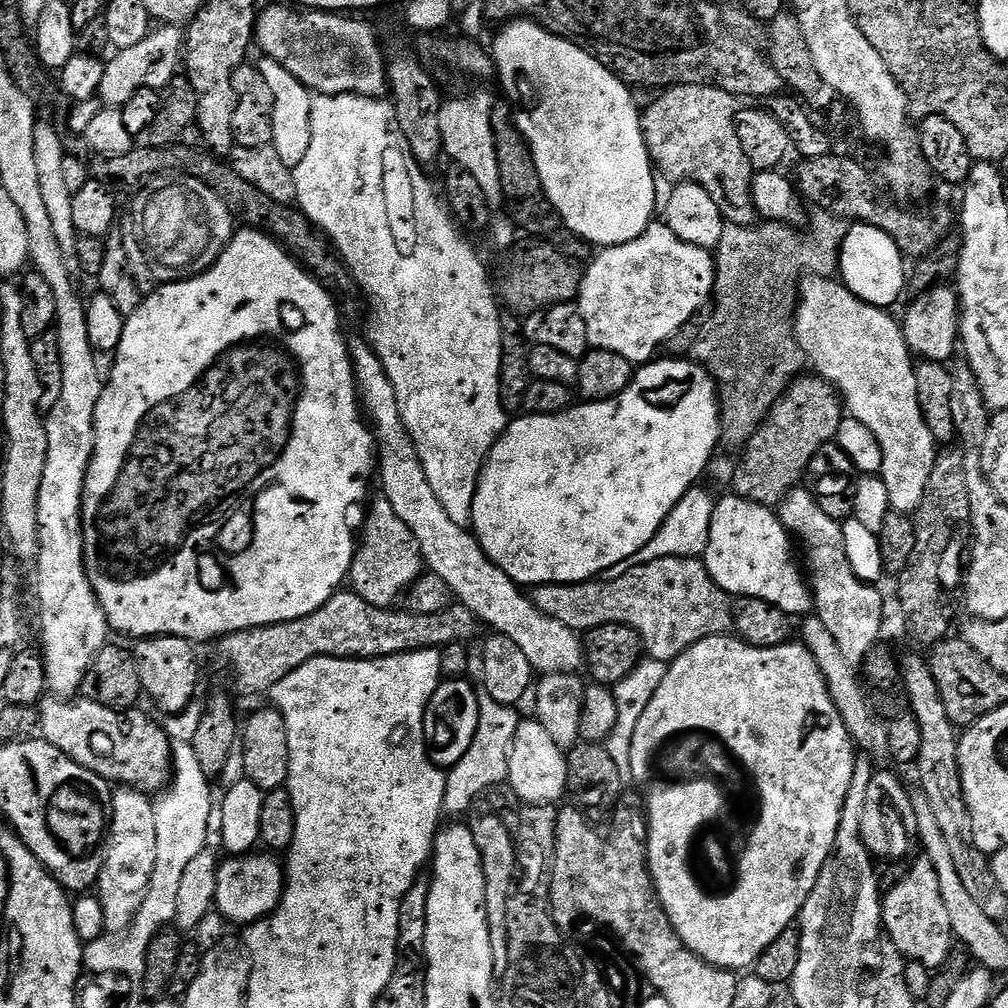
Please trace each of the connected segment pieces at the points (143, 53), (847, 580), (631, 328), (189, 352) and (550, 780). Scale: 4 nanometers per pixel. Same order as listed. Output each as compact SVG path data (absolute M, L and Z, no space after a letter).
M160 26L150 33L138 46L130 46L130 50L119 50L116 57L104 65L104 77L98 93L98 99L105 108L126 106L134 94L143 88L162 90L181 71L186 32L180 26Z
M798 486L782 503L778 505L778 515L789 537L804 551L808 559L806 576L810 581L812 603L815 615L826 622L830 634L842 649L846 662L853 666L863 665L866 654L877 647L880 627L884 624L884 600L880 597L880 588L859 580L846 558L846 546L842 542L841 521L830 518L818 506L807 487Z
M653 222L648 225L647 230L638 238L634 238L625 244L615 244L613 248L606 248L597 251L596 261L594 259L587 265L584 272L584 280L580 283L580 295L578 297L578 307L582 318L586 318L586 334L588 343L592 348L610 350L614 354L622 354L634 366L643 366L657 355L656 347L667 345L669 338L684 325L685 322L698 310L698 306L709 303L716 286L716 262L713 253L706 248L699 248L691 245L690 242L683 241L674 230L668 228L664 222Z
M244 228L244 229L243 229L243 230L240 230L240 231L237 231L237 232L236 232L236 233L235 233L235 235L233 235L233 238L232 238L232 241L230 241L230 243L228 243L228 245L227 245L227 246L225 246L225 248L224 248L224 252L223 252L223 254L222 254L222 255L221 255L221 256L219 256L219 258L218 258L218 259L217 259L217 260L216 260L216 261L215 261L215 262L214 262L214 263L213 263L213 264L212 264L212 265L211 265L211 266L209 266L209 268L208 268L208 269L207 269L207 270L206 270L206 271L204 271L204 272L202 272L202 273L200 273L200 275L199 275L199 276L192 276L192 277L190 277L190 278L189 278L189 280L178 280L178 281L175 281L175 282L164 282L164 283L161 283L161 284L160 284L160 285L159 285L159 287L157 287L157 289L156 289L156 291L155 291L155 292L149 292L149 293L147 293L147 295L145 295L145 296L144 296L144 297L143 297L143 299L141 299L141 301L140 301L140 305L139 305L139 306L138 306L138 310L137 310L137 311L136 311L136 313L135 313L135 314L133 314L133 316L130 316L130 317L127 317L127 319L125 319L125 321L124 321L124 329L123 329L123 330L122 330L122 342L121 342L121 343L120 343L120 345L119 345L119 346L118 346L118 347L117 347L117 348L116 348L116 351L115 351L115 353L114 353L114 355L115 355L115 360L114 360L114 362L113 362L113 374L112 374L112 377L111 377L111 378L110 378L110 380L109 380L109 382L108 382L108 384L105 384L105 385L104 385L104 393L102 393L102 395L101 395L101 396L100 396L100 401L99 401L99 402L98 402L98 406L97 406L97 407L96 407L96 445L95 445L95 446L94 446L94 450L93 450L93 451L92 451L92 461L91 461L91 462L90 462L90 466L89 466L89 467L88 467L88 473L87 473L87 474L86 474L86 478L85 478L85 479L84 479L84 505L83 505L83 506L82 506L82 507L80 507L80 514L81 514L81 517L82 517L82 531L83 531L83 534L84 534L84 569L86 569L86 571L88 571L88 581L89 581L89 582L90 582L90 586L91 586L91 587L92 587L92 592L93 592L93 593L94 593L94 595L96 595L96 600L97 600L97 602L99 602L99 604L100 604L100 608L101 608L101 610L102 610L102 611L103 611L103 612L104 612L104 617L106 617L106 618L107 618L107 619L108 619L108 626L109 626L109 629L111 629L111 631L112 631L112 632L113 632L113 633L116 633L116 632L121 632L121 634L122 634L122 635L124 635L124 636L132 636L132 637L131 637L131 638L147 638L147 637L149 637L149 636L180 636L180 637L182 637L182 639L183 639L183 640L191 640L191 641L193 641L193 642L199 642L199 640L213 640L213 642L216 642L216 641L219 641L219 640L220 640L220 639L221 639L221 638L223 638L223 637L226 637L226 636L228 636L228 635L229 635L229 634L230 634L230 633L232 633L232 632L241 632L241 631L242 631L242 630L246 630L246 629L247 629L247 628L265 628L265 627L266 627L266 625L267 625L267 624L281 624L281 623L282 623L282 622L290 622L290 621L291 621L291 620L297 620L297 619L298 619L298 618L302 618L302 617L303 617L303 616L305 616L305 615L306 615L306 614L314 614L314 610L318 610L318 606L322 606L322 605L323 605L323 604L324 604L324 603L325 603L325 602L327 602L327 601L328 601L328 599L330 599L330 597L331 597L331 596L333 596L333 595L334 595L334 594L335 594L335 593L336 593L336 592L337 592L337 590L338 590L338 589L339 589L339 588L340 588L340 587L341 587L341 585L343 585L343 584L340 584L340 583L342 583L342 582L343 582L343 580L344 580L344 583L345 583L345 581L347 581L347 580L348 580L348 579L349 579L349 576L350 576L350 573L351 573L351 571L352 571L352 555L353 555L353 554L354 554L354 553L355 553L355 552L356 552L356 549L357 549L357 547L358 547L358 544L357 544L357 541L356 541L356 540L355 540L355 539L354 539L354 536L353 536L353 540L352 540L352 532L356 532L356 533L359 533L359 532L360 532L360 531L361 531L361 528L362 528L362 525L363 525L363 522L364 522L364 517L365 517L365 515L366 515L366 501L367 501L367 500L368 500L368 499L369 499L369 496L370 496L370 491L369 491L369 492L368 492L368 483L370 483L370 482L371 482L371 480L372 480L372 483L373 483L373 480L374 480L374 433L373 433L373 431L372 431L372 429L371 429L371 427L370 427L370 424L369 424L369 421L368 421L368 420L367 420L367 419L365 419L365 417L364 417L364 416L363 416L363 415L362 415L362 408L361 408L361 405L360 405L360 404L359 404L359 403L358 403L358 393L357 393L357 390L356 390L356 375L354 375L354 373L353 373L353 372L352 372L352 358L351 358L351 356L349 356L349 354L348 354L348 340L347 340L347 339L346 339L346 335L345 335L345 336L344 336L344 332L343 332L343 330L342 330L342 329L340 329L340 312L339 312L339 310L338 310L338 309L336 309L336 304L335 304L335 303L336 303L336 304L337 304L337 301L336 301L336 300L335 300L335 299L334 299L334 297L333 297L333 295L332 295L332 293L331 293L331 292L329 292L329 291L328 291L328 289L327 289L327 288L325 288L325 287L324 287L324 285L323 285L323 284L321 284L321 283L320 283L320 281L318 281L318 280L316 280L316 279L315 279L315 278L314 278L314 277L312 277L312 275L311 275L311 274L309 274L309 273L308 273L308 271L306 271L306 269L304 269L304 268L301 268L301 267L300 267L300 265L299 265L299 264L297 264L297 263L296 263L296 261L295 261L295 260L293 260L293 259L292 259L292 257L291 257L291 256L289 256L289 255L288 255L288 253L287 253L287 252L285 252L285 251L284 251L284 249L283 249L283 248L281 248L281 247L280 247L280 245L279 245L279 244L277 244L277 243L276 243L276 241L275 241L275 240L273 240L273 239L272 239L272 237L270 237L270 236L267 236L267 235L266 235L266 234L265 234L265 232L261 232L261 231L259 231L259 230L257 230L257 229L254 229L254 228Z
M535 718L521 719L518 730L514 734L514 742L510 746L508 755L508 778L506 781L510 787L514 788L514 793L518 794L525 805L530 804L556 804L568 792L568 758L565 749L550 738L546 726L542 726Z

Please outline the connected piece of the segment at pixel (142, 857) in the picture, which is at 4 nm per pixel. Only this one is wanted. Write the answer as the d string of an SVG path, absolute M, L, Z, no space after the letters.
M120 786L113 791L110 805L110 823L106 828L106 839L102 845L104 861L100 877L95 886L104 915L104 932L109 937L119 938L127 932L128 927L138 918L138 910L142 910L142 902L146 902L146 894L150 890L150 878L154 874L154 862L158 862L158 808L151 804L149 797L135 788Z

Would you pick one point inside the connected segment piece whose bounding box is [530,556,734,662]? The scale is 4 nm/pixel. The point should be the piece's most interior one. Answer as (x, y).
(672, 603)

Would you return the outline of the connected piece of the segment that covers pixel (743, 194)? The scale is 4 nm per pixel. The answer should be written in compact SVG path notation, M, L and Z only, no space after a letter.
M673 84L642 112L640 125L653 165L673 182L701 184L730 224L757 223L752 197L754 170L736 133L737 97L710 84Z

